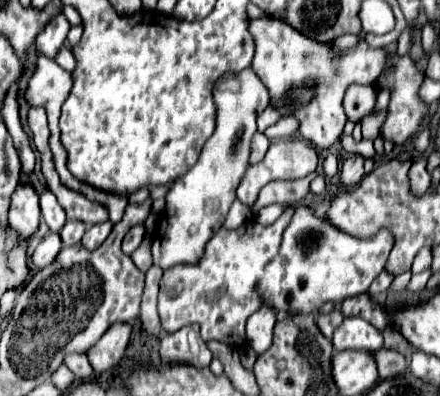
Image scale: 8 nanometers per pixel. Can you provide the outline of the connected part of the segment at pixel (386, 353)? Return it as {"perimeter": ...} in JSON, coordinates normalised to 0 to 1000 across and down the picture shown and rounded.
{"perimeter":[[[864,881],[855,891],[859,902],[859,942],[864,957],[882,957],[882,952],[900,952],[900,947],[918,947],[927,932],[927,912],[914,891],[891,886],[891,881]]]}

